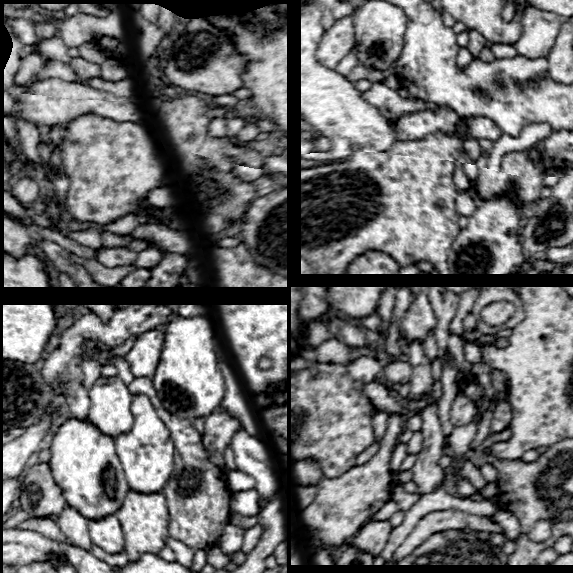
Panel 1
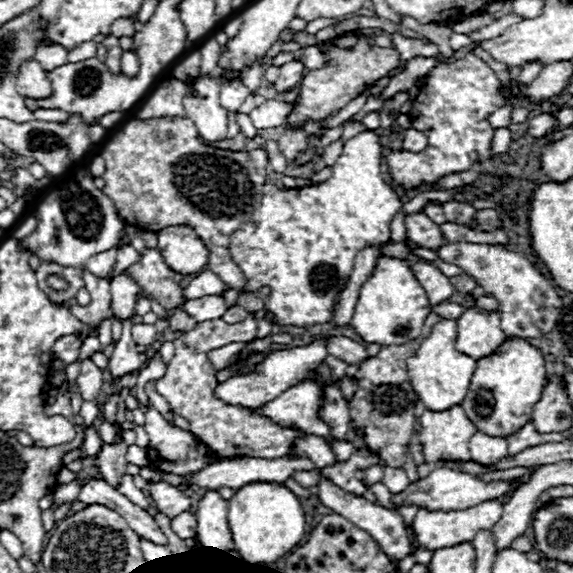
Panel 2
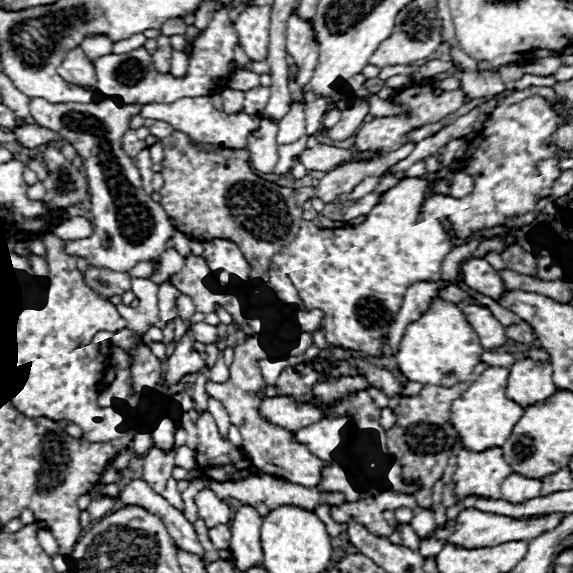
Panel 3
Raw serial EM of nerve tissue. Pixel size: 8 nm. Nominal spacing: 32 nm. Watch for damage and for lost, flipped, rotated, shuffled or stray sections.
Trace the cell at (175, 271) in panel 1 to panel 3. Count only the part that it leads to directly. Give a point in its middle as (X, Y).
(480, 275)

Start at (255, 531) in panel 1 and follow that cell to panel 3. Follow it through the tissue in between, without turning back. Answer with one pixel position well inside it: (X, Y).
(332, 479)

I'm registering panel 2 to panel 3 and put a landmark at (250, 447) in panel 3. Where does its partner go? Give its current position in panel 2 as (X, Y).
(204, 433)

